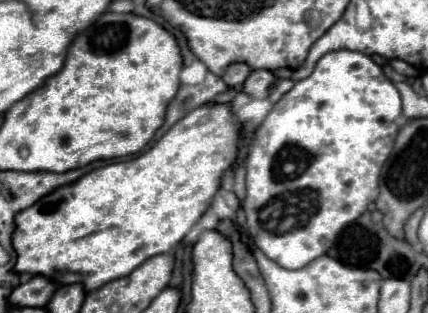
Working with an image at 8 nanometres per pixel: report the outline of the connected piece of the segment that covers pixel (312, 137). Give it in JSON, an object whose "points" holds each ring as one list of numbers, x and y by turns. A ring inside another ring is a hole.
{"points":[[336,50,330,52,326,56,322,56,312,72,312,76,308,76,306,80,296,82,296,86,282,96,280,102,274,104,274,108,270,110,270,114,264,118,264,122,260,124,260,128,256,130,254,136,254,146,248,154,246,160,246,198,242,202,244,212,246,212,246,226,248,226,248,234,252,236,254,244,276,264,280,264,286,270,300,270,304,266,308,266,312,260,316,260,318,256,324,256,334,240,338,238,338,234,352,224,356,218,360,218,368,204,376,202,378,198,378,178,380,178,380,170,388,160,398,128,400,128,400,114,402,114,402,102,400,102,400,94,396,90,396,84,384,76,382,68,366,54,362,52,350,52,350,50]]}

